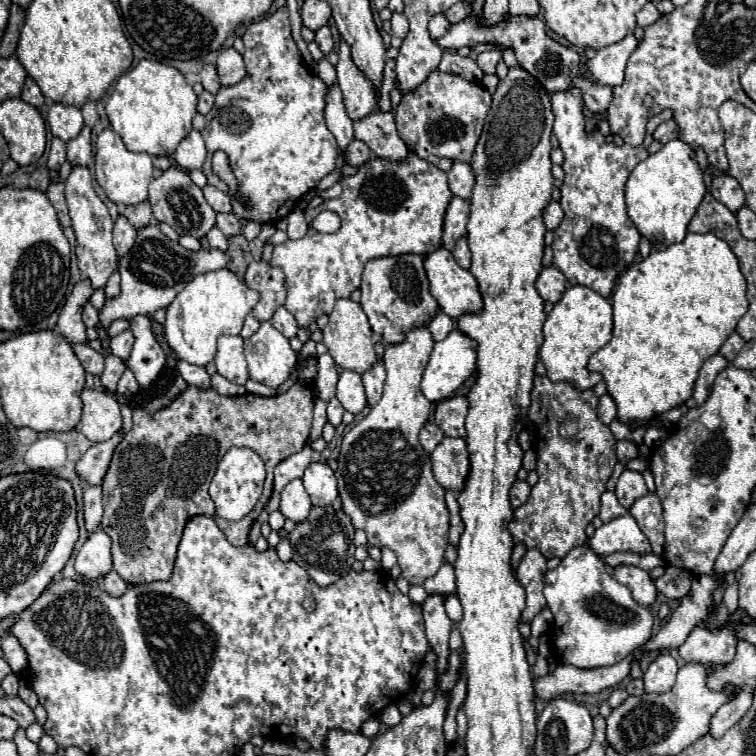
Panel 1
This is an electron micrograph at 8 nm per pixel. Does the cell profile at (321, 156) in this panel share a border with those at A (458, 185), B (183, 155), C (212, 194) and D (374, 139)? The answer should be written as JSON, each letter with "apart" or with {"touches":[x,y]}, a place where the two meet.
{"A":"apart","B":{"touches":[205,147]},"C":{"touches":[217,188]},"D":"apart"}

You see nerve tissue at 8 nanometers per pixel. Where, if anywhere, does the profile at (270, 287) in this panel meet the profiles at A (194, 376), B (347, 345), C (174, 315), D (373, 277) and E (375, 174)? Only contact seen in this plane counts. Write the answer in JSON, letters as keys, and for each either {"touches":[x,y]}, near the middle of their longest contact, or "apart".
{"A":"apart","B":"apart","C":{"touches":[255,291]},"D":"apart","E":{"touches":[284,279]}}

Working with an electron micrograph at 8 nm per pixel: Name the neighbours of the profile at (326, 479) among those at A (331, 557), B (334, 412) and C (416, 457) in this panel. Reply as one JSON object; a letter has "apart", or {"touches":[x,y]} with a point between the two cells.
{"A":{"touches":[322,506]},"B":"apart","C":{"touches":[336,483]}}

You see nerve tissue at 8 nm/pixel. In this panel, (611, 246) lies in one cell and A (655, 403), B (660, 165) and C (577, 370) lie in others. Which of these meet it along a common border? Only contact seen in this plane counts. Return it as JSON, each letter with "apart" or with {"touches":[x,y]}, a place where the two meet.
{"A":{"touches":[618,279]},"B":{"touches":[625,200]},"C":{"touches":[591,289]}}

